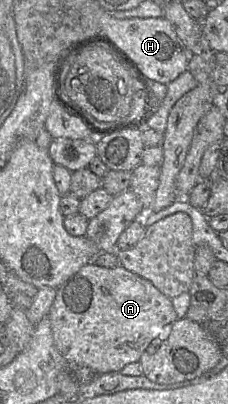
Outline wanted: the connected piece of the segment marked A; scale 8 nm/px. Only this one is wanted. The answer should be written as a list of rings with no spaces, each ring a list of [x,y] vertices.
[[[88,264],[57,288],[49,319],[55,346],[69,364],[86,366],[98,374],[105,374],[138,362],[151,342],[160,340],[178,317],[171,299],[149,280],[120,264],[114,268]]]

